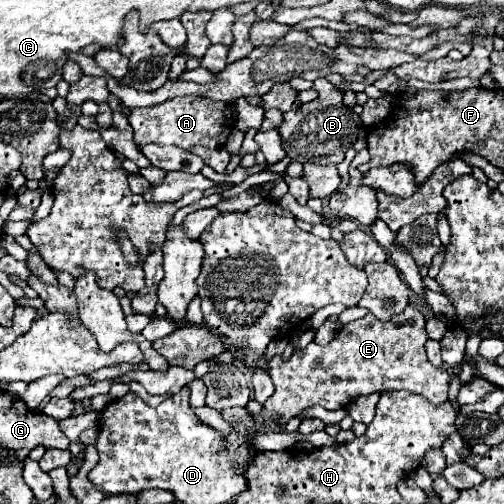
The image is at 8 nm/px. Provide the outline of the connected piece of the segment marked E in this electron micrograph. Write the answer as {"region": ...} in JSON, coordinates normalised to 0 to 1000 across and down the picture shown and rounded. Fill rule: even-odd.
{"region":[[[808,607],[800,623],[780,627],[772,639],[752,639],[744,627],[728,623],[724,631],[677,647],[665,671],[645,687],[617,679],[609,690],[585,694],[581,706],[562,718],[558,706],[546,706],[534,718],[534,746],[546,778],[530,802],[522,802],[514,833],[502,817],[494,817],[494,825],[514,841],[558,849],[617,806],[633,802],[649,813],[673,813],[708,786],[764,774],[812,774],[871,806],[887,794],[891,746],[847,714],[843,679],[843,627],[819,607]]]}

